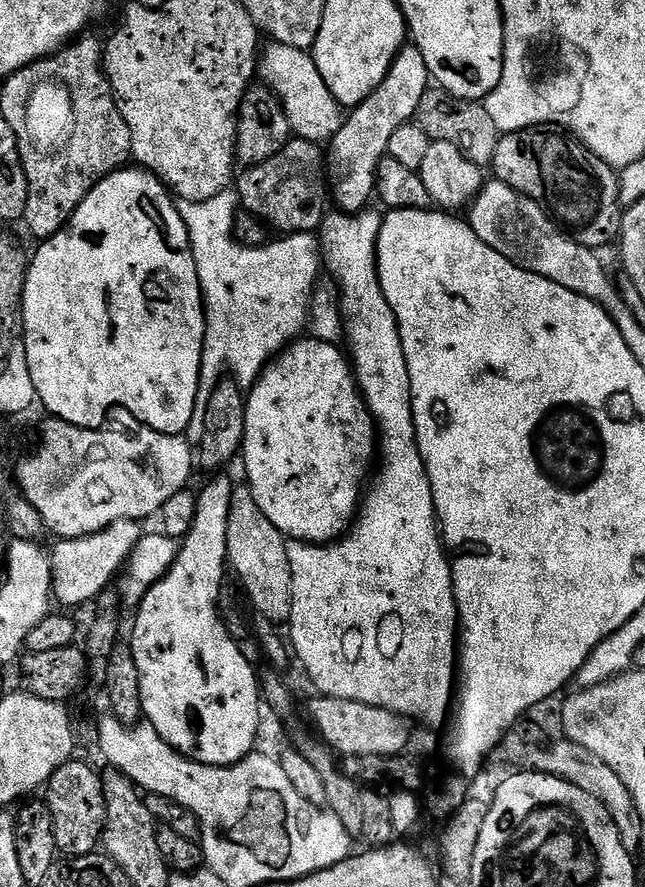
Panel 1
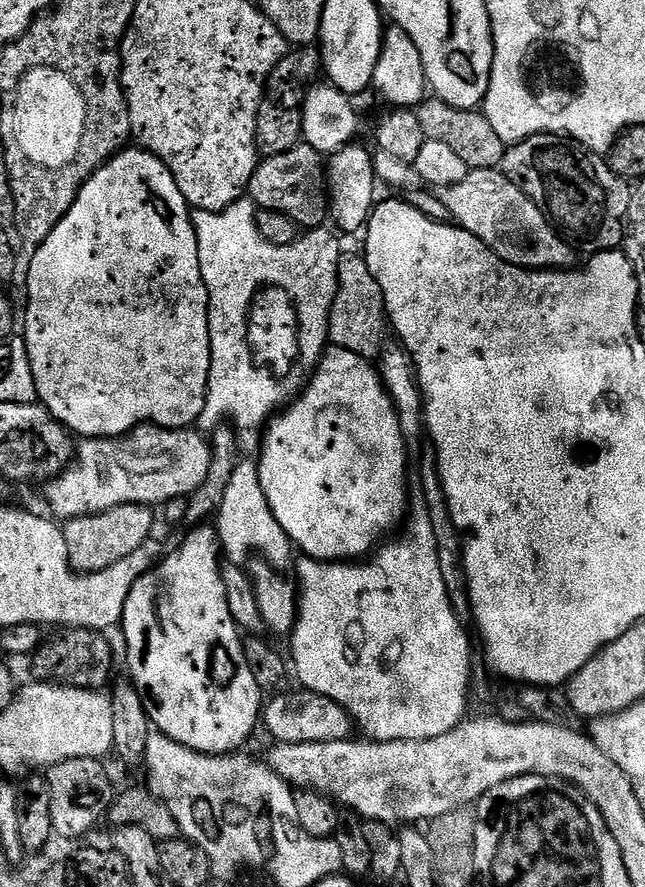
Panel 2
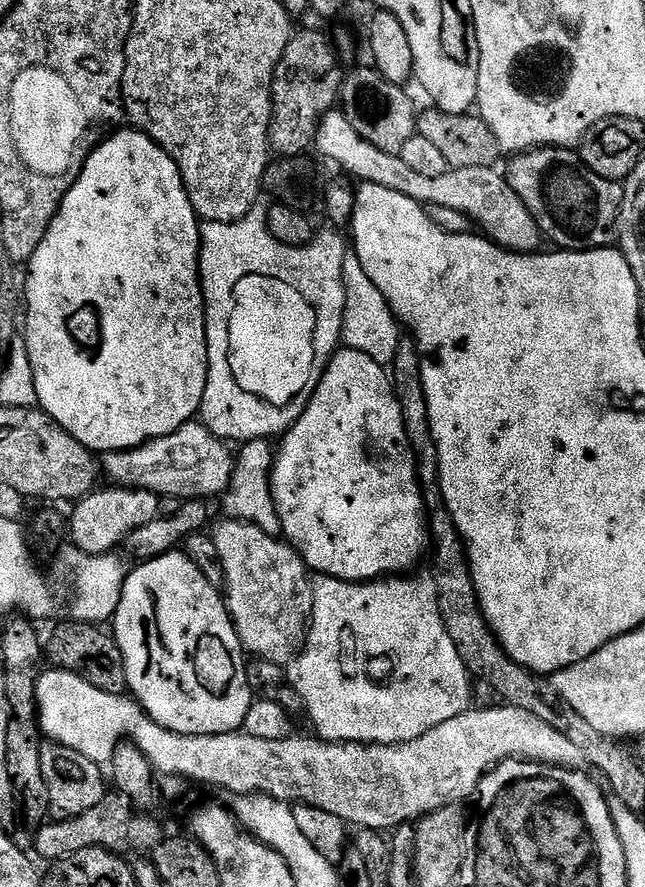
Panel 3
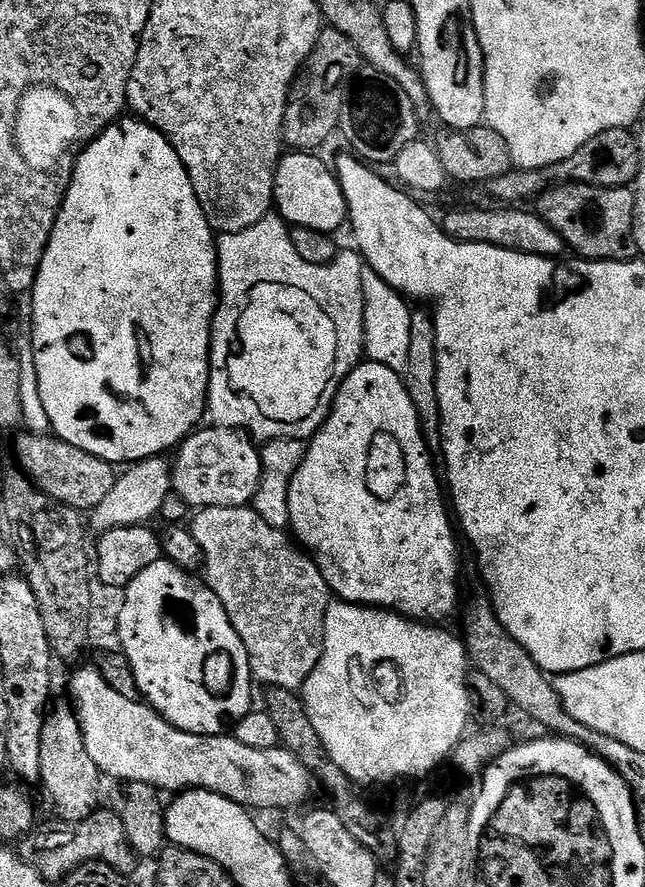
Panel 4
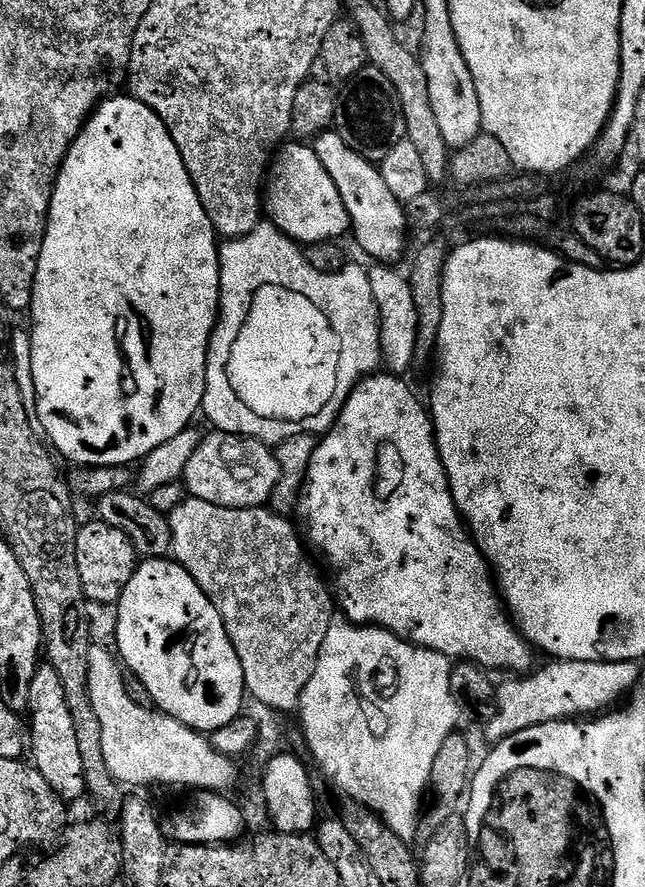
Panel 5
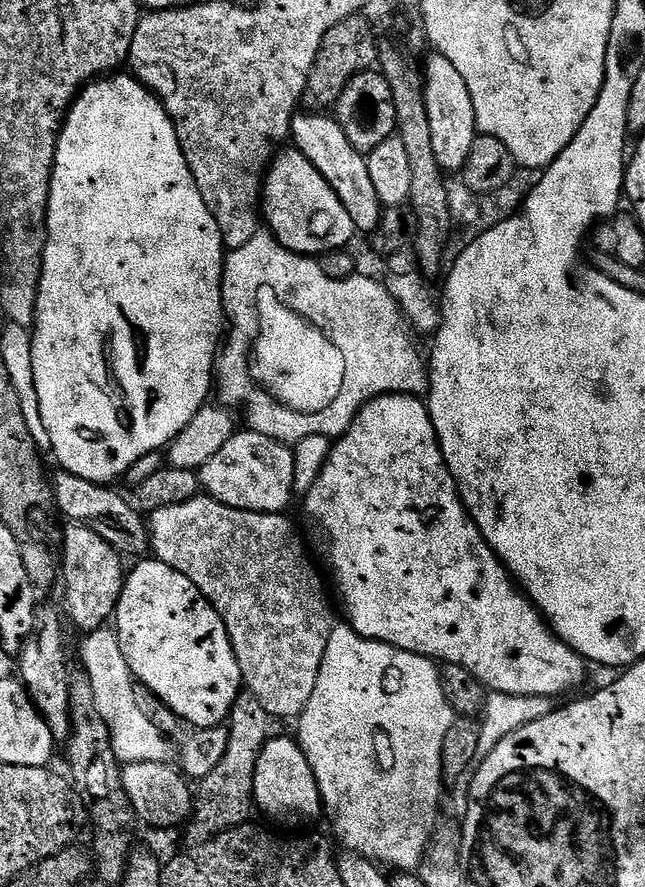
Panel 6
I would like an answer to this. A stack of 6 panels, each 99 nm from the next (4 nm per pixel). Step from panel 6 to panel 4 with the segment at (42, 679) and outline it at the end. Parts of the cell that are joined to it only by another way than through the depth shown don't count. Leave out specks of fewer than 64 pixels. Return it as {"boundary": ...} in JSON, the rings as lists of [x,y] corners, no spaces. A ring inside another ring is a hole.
{"boundary":[[[60,704],[51,709],[44,717],[42,726],[42,774],[40,784],[48,791],[56,812],[64,822],[84,820],[97,811],[100,800],[100,767],[90,758],[86,750],[84,735],[80,729],[80,719],[76,716],[73,705]]]}

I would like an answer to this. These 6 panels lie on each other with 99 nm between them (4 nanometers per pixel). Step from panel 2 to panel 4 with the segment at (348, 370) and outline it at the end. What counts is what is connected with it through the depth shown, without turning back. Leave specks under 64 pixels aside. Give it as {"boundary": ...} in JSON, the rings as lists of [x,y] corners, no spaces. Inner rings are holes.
{"boundary":[[[375,362],[359,364],[349,374],[348,381],[340,387],[336,401],[332,403],[332,408],[328,411],[328,416],[320,425],[320,429],[307,441],[304,461],[298,466],[290,482],[288,495],[290,528],[295,539],[307,549],[320,567],[322,578],[326,578],[333,597],[350,604],[395,610],[402,616],[421,622],[444,622],[447,616],[455,614],[456,607],[460,604],[460,556],[456,553],[456,536],[452,533],[453,521],[446,507],[446,496],[442,491],[441,481],[439,484],[432,477],[432,464],[428,461],[430,451],[424,439],[425,431],[422,430],[421,416],[418,414],[417,407],[414,406],[401,373]]]}

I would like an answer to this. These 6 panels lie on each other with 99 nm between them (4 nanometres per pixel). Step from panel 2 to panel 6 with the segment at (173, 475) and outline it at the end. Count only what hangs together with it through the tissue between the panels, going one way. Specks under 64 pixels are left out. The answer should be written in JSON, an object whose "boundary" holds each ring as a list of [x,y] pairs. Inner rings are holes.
{"boundary":[[[251,430],[237,431],[235,436],[206,462],[204,468],[199,469],[200,487],[213,500],[238,510],[251,512],[278,512],[287,513],[288,503],[294,500],[294,454],[289,445],[281,444],[274,438],[266,438],[262,434]]]}

